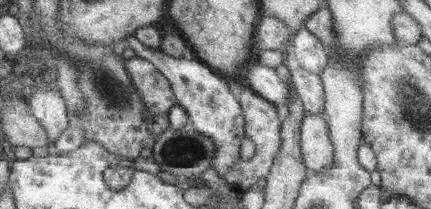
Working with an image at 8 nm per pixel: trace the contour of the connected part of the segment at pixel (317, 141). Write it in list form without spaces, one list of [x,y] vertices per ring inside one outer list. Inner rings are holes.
[[[306,115],[302,123],[304,163],[316,175],[336,165],[336,147],[330,137],[330,123],[324,115]]]

